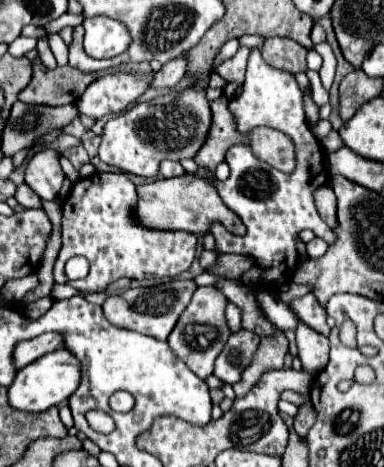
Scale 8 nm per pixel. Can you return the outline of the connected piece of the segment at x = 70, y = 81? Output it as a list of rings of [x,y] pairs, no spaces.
[[[40,57],[32,61],[32,81],[20,91],[18,99],[34,105],[66,105],[76,103],[86,87],[98,79],[98,75],[84,73],[70,65],[48,69]]]

